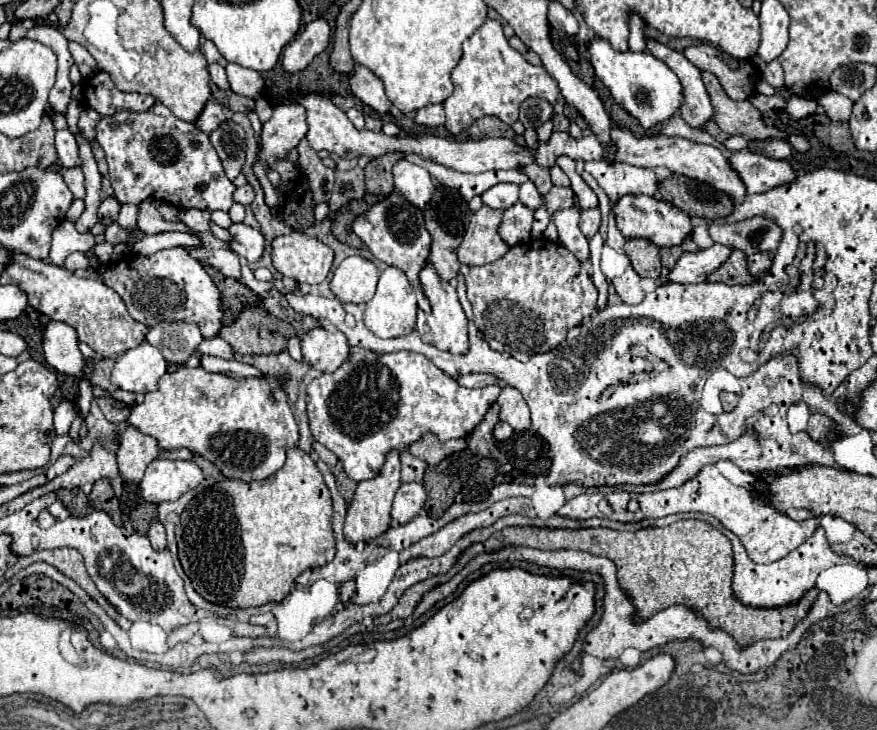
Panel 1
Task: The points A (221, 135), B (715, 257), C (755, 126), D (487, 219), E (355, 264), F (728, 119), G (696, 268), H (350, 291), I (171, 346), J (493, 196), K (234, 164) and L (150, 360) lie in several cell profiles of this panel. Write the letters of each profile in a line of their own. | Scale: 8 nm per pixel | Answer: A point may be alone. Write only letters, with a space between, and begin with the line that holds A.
A K
B G
C F
D
E H
I
J
L

